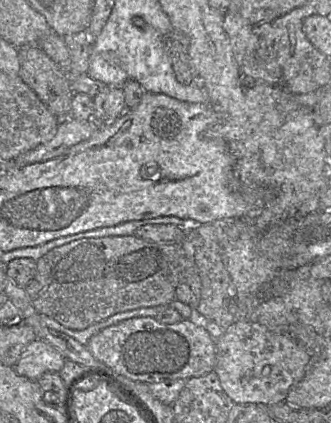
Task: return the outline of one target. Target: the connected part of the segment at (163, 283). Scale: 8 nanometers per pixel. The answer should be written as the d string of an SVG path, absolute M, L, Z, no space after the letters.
M135 235L74 240L51 249L36 261L36 274L25 287L25 292L39 314L54 319L68 329L83 330L117 313L169 305L176 299L177 287L171 283L170 275L180 256L185 256L181 244L157 244Z

